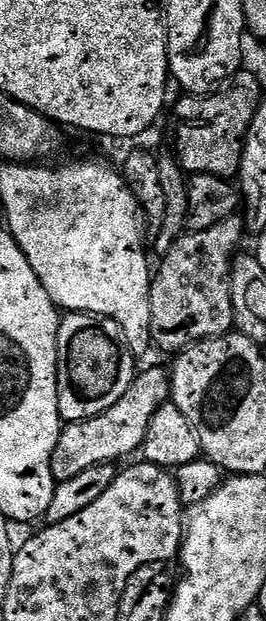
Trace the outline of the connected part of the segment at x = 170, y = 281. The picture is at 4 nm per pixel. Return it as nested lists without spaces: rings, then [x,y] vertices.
[[[232,216],[208,230],[184,233],[161,258],[151,280],[151,341],[156,347],[182,352],[194,342],[232,333],[231,263],[242,238],[243,219]]]

